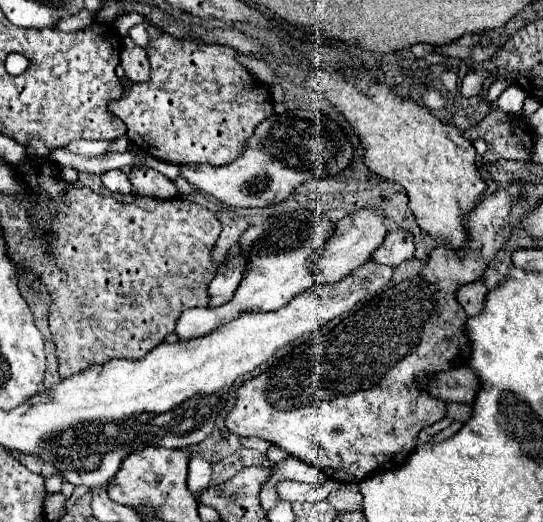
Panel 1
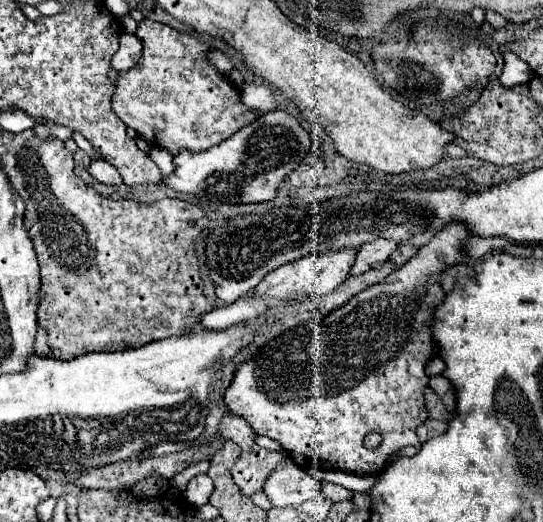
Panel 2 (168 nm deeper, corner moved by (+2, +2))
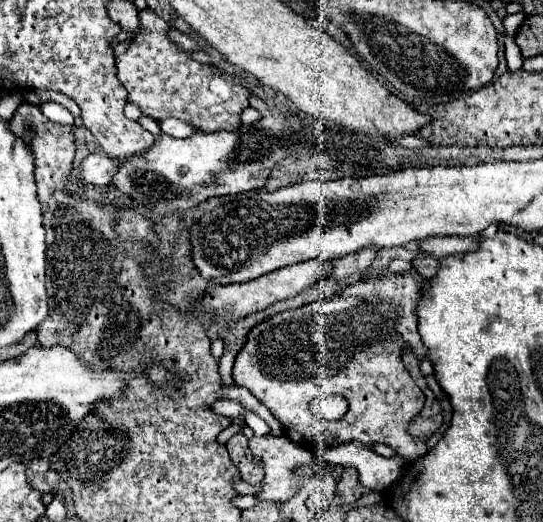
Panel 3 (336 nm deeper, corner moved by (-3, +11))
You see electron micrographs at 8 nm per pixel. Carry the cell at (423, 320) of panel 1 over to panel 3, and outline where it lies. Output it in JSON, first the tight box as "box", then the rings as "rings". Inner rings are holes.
{"box":[234,269,428,461],"rings":[[[416,269],[406,275],[386,273],[378,279],[358,281],[330,299],[308,303],[304,307],[268,317],[254,329],[250,329],[246,345],[236,355],[234,383],[250,389],[282,423],[284,433],[310,453],[322,453],[348,441],[360,441],[364,445],[390,445],[398,451],[398,455],[414,461],[422,457],[428,447],[426,441],[418,441],[408,435],[406,427],[412,417],[420,413],[424,405],[424,393],[408,375],[400,355],[404,351],[404,345],[410,345],[418,359],[422,359],[426,353],[426,347],[422,345],[418,335],[416,317],[416,303],[420,293],[422,277],[416,273]],[[318,395],[342,395],[350,405],[348,413],[340,421],[324,421],[312,415],[308,411],[308,403]]]}

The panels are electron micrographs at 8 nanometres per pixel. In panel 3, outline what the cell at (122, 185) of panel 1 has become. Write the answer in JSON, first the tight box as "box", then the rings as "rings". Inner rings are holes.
{"box":[78,155,116,187],"rings":[[[88,155],[78,173],[78,181],[84,185],[94,185],[102,187],[110,183],[110,177],[116,173],[116,161],[106,157],[106,155]]]}

